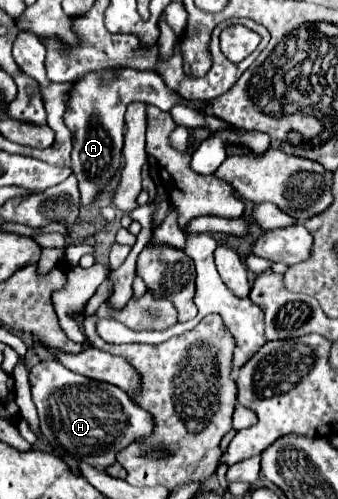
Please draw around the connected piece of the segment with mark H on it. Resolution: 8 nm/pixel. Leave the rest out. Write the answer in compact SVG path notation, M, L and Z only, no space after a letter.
M40 361L32 367L30 387L42 435L52 445L54 453L64 459L76 459L96 469L106 469L110 463L116 463L118 451L154 433L152 415L138 407L128 395L110 383L100 383L68 371L58 361Z

